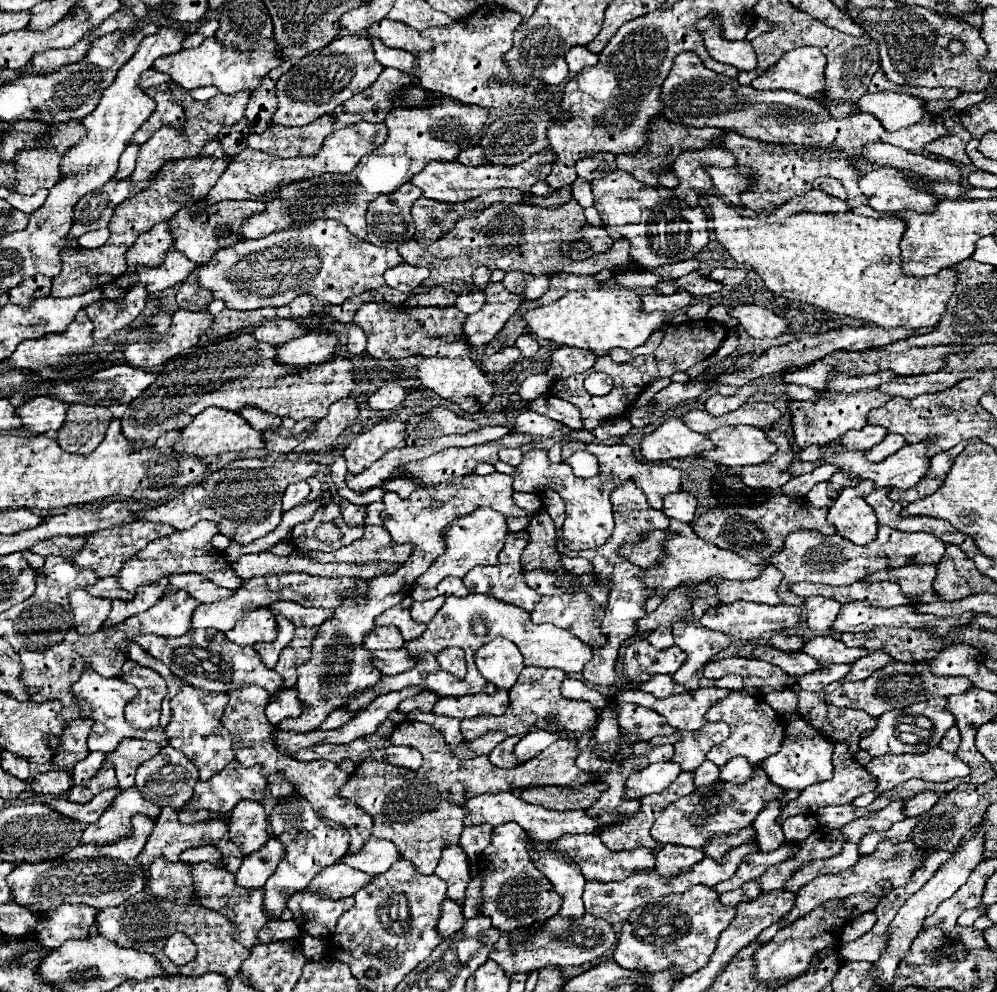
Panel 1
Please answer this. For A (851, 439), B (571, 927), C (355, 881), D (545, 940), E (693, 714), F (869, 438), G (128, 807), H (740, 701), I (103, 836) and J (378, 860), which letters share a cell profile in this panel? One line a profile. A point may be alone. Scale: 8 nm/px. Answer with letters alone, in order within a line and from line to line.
A F
B D
C
E
G I
H
J

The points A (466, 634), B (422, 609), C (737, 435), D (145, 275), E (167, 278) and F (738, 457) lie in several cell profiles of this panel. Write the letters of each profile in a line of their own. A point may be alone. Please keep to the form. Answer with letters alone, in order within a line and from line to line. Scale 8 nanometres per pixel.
A
B
C F
D E

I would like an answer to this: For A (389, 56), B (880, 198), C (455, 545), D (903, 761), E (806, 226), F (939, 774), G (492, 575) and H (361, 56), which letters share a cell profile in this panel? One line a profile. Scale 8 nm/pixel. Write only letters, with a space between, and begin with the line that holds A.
A
B
C
D F
E
G
H

